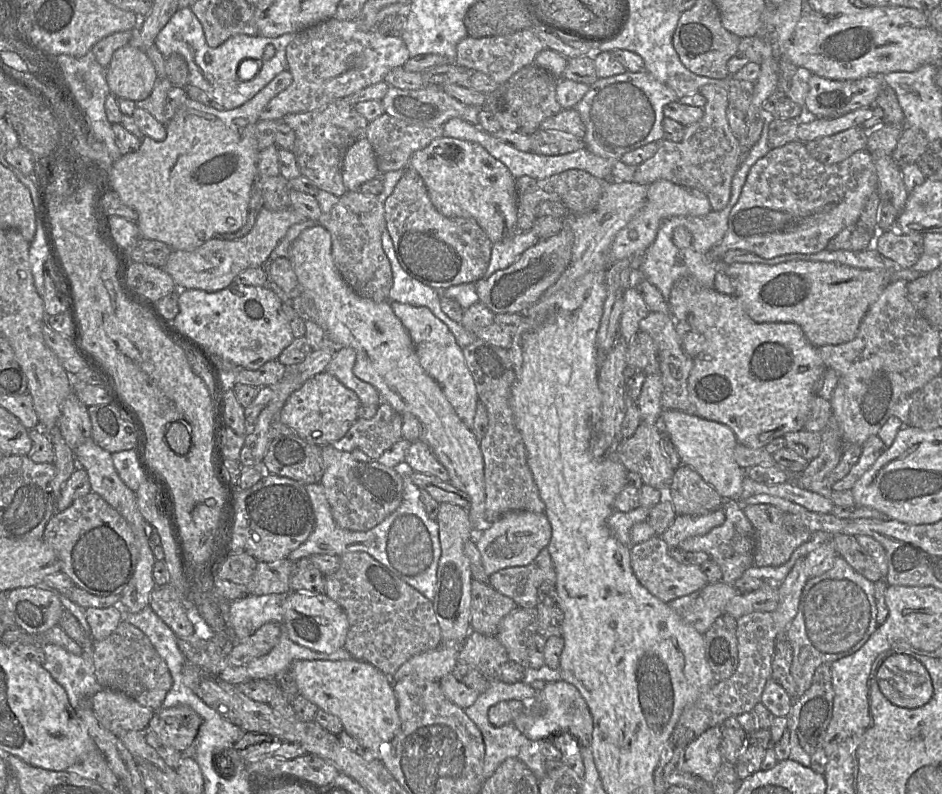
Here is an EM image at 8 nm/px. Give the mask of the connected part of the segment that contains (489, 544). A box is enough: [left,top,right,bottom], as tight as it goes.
[475,511,552,576]

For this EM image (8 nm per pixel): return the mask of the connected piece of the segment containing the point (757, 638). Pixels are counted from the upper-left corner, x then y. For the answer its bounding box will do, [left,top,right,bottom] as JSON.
[671,612,777,760]

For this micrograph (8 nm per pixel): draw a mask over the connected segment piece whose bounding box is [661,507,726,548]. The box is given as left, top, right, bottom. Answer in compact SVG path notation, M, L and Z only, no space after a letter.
M722 507L703 515L677 515L661 537L670 548L679 547L685 539L707 534L723 524L725 518Z

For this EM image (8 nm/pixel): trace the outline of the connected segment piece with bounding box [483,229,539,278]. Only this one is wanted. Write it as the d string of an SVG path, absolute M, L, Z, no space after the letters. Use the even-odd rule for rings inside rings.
M530 229L523 233L517 233L511 238L495 242L483 278L489 278L495 271L505 269L513 264L525 250L534 246L538 240L535 232Z

